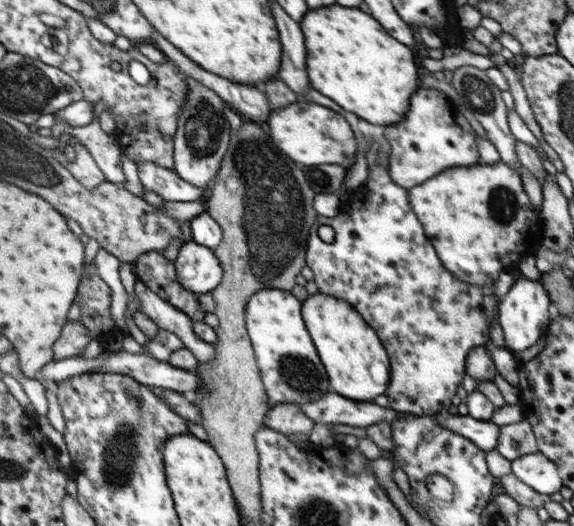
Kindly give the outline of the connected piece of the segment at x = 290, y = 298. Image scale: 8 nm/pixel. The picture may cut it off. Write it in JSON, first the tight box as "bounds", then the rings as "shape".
{"bounds":[245,289,330,407],"shape":[[[261,289],[251,295],[245,309],[245,326],[270,407],[285,402],[313,402],[330,391],[328,375],[301,314],[301,301],[291,291]]]}

